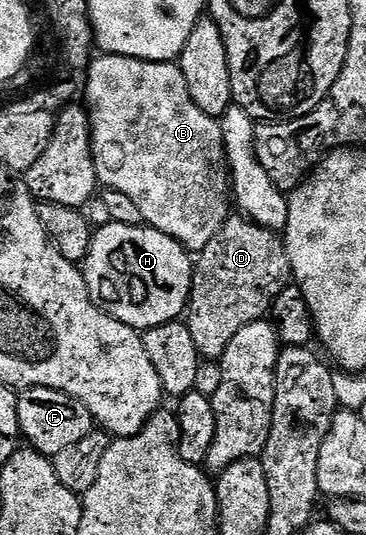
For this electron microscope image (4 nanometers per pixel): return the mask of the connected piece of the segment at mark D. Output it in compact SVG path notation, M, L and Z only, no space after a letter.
M243 214L229 215L224 225L210 238L210 242L206 242L206 246L200 249L192 270L192 291L188 297L186 323L190 338L194 338L194 346L201 357L223 356L230 338L239 328L246 326L254 318L267 317L272 310L272 299L284 289L289 276L288 251L283 235L254 223Z

